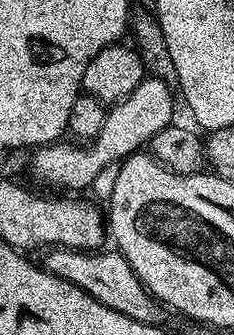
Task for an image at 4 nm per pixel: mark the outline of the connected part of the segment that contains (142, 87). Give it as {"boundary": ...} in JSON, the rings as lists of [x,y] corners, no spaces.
{"boundary":[[[147,75],[136,89],[129,94],[124,101],[114,102],[107,109],[107,118],[98,132],[95,140],[86,142],[85,144],[77,144],[71,141],[52,142],[48,146],[40,146],[34,150],[29,161],[30,172],[33,171],[34,177],[53,187],[65,187],[67,191],[75,191],[71,189],[87,188],[111,163],[126,160],[139,148],[142,148],[153,135],[157,135],[157,131],[161,131],[164,127],[172,124],[176,120],[175,117],[175,97],[172,86],[165,84],[161,79]]]}

